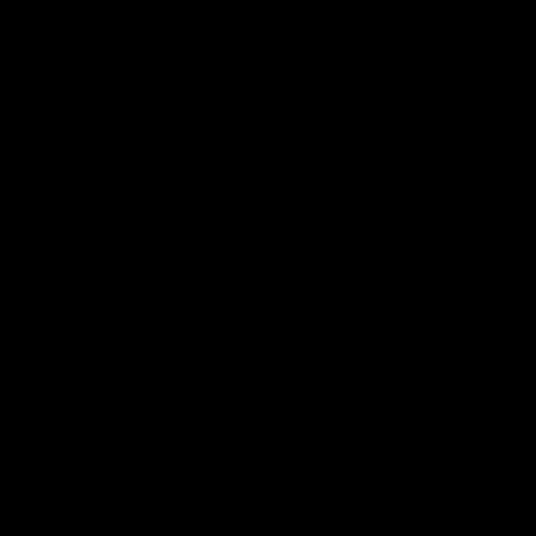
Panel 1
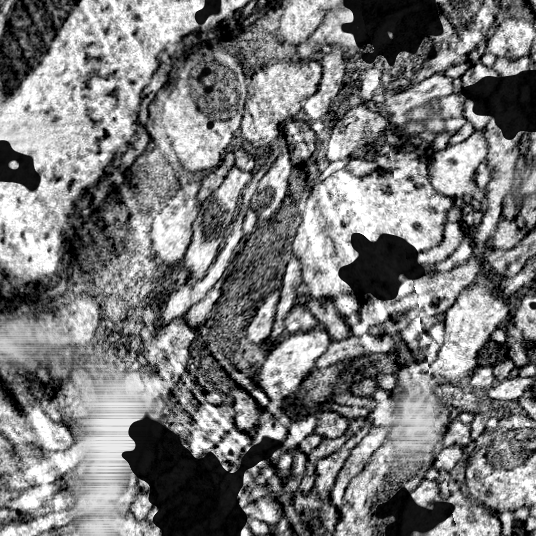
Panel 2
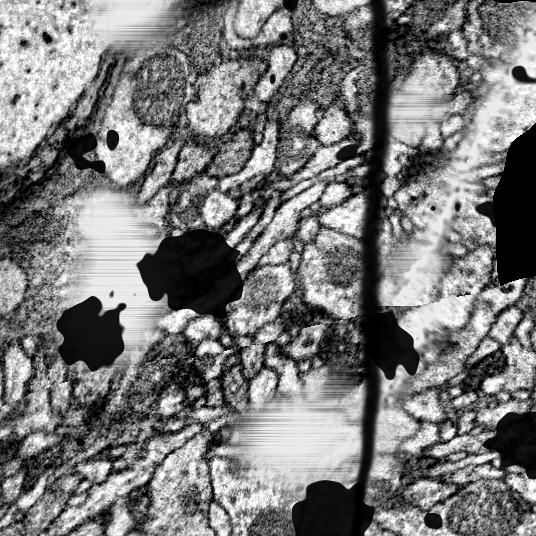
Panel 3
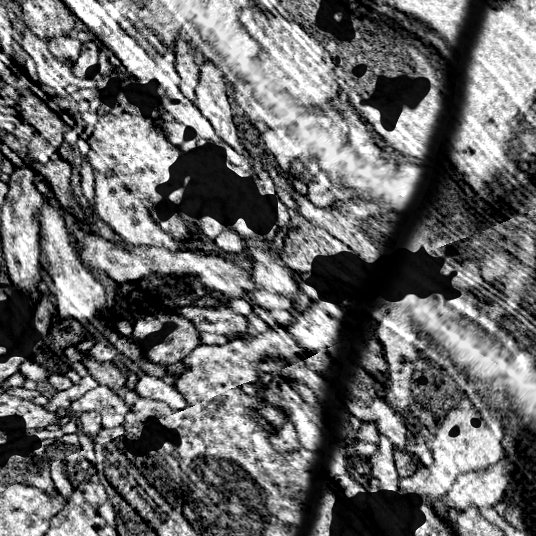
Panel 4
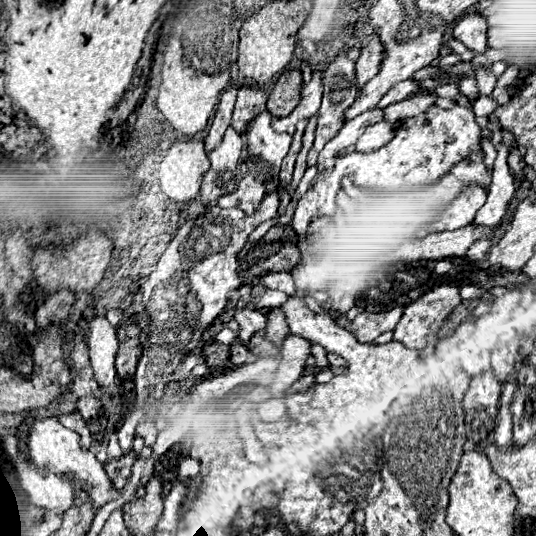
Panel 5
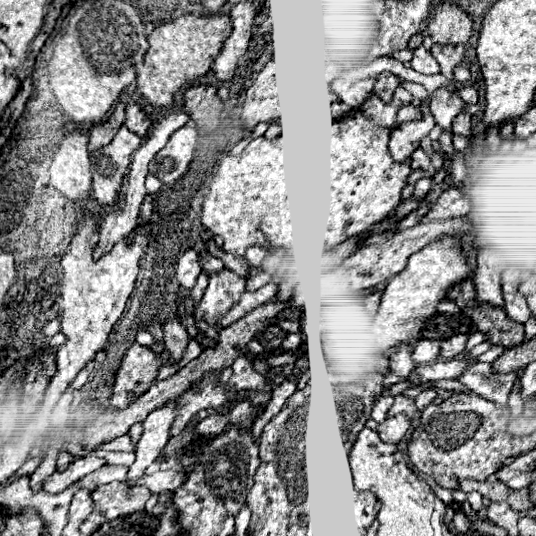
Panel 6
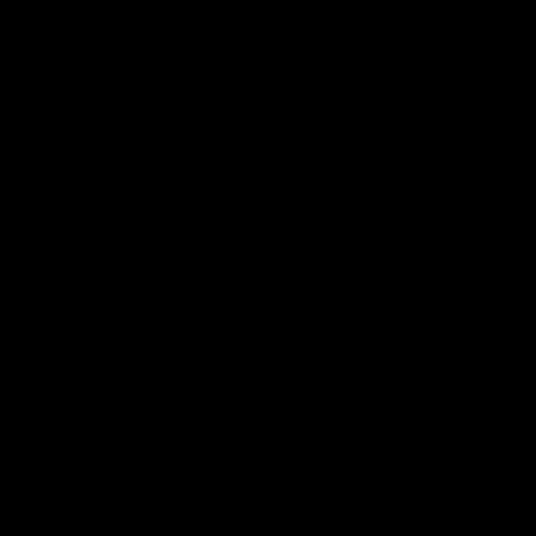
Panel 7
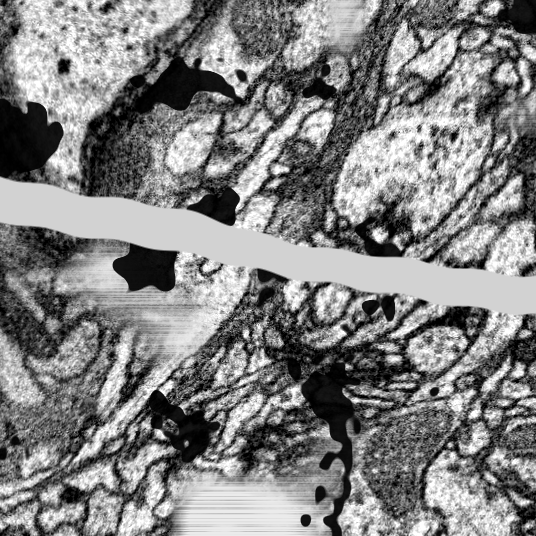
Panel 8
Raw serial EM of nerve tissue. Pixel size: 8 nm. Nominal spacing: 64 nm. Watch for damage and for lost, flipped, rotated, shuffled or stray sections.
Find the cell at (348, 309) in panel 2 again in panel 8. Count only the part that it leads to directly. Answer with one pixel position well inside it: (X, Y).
(379, 234)

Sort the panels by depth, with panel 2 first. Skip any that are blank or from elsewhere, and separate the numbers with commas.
2, 6, 8, 4, 5, 3

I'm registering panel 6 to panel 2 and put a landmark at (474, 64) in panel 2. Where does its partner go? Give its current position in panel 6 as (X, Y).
(418, 50)

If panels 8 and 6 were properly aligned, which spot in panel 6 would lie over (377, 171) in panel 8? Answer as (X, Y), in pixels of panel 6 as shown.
(243, 189)

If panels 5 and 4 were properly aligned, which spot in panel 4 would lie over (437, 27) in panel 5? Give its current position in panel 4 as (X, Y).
(120, 38)

